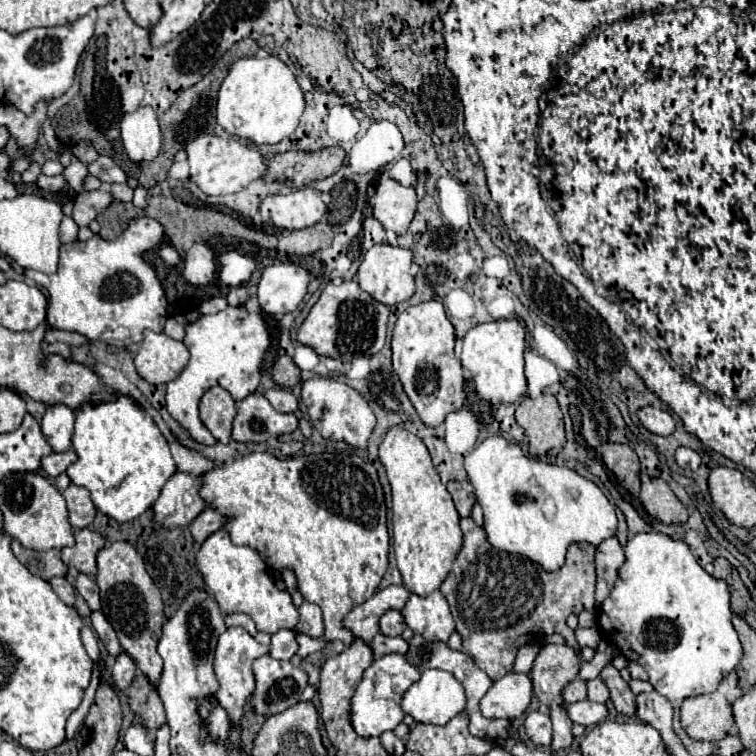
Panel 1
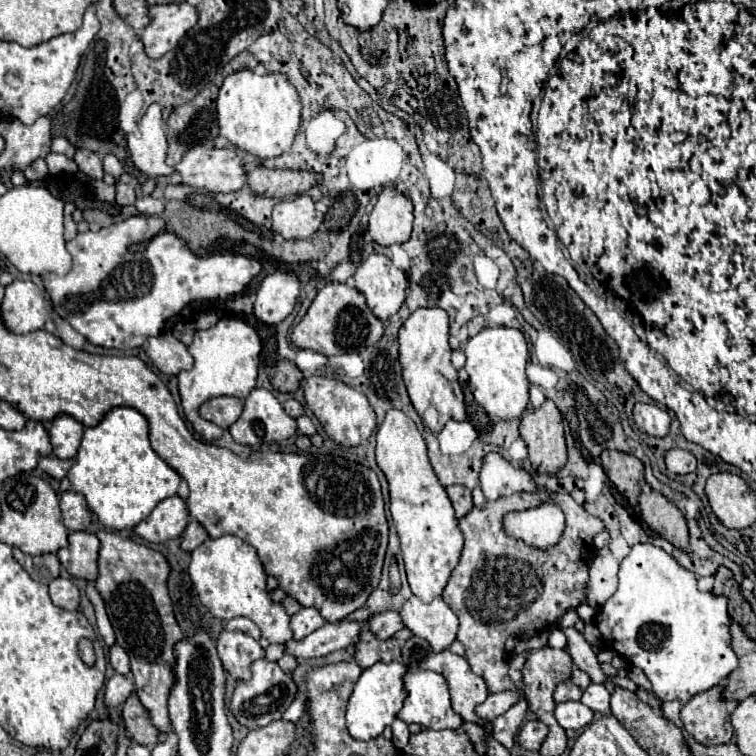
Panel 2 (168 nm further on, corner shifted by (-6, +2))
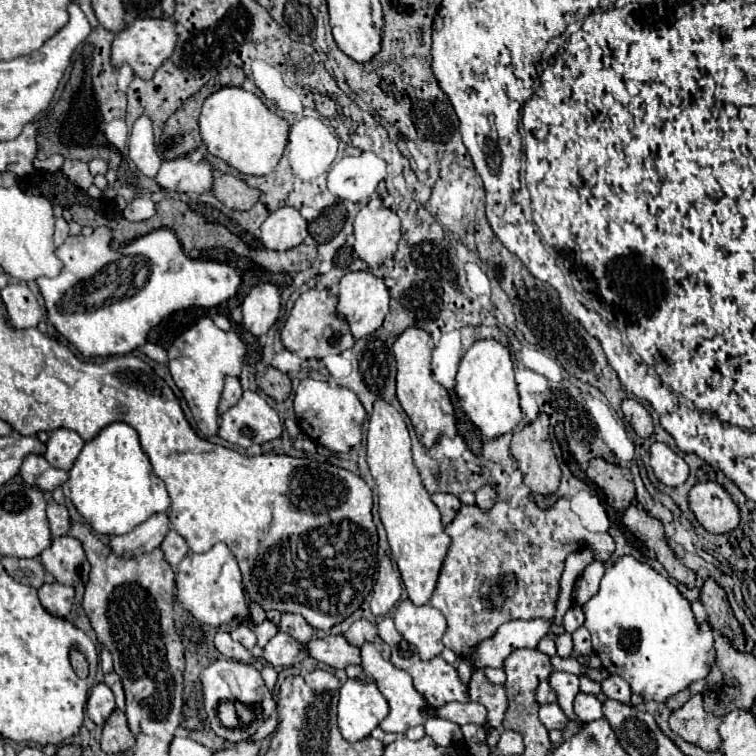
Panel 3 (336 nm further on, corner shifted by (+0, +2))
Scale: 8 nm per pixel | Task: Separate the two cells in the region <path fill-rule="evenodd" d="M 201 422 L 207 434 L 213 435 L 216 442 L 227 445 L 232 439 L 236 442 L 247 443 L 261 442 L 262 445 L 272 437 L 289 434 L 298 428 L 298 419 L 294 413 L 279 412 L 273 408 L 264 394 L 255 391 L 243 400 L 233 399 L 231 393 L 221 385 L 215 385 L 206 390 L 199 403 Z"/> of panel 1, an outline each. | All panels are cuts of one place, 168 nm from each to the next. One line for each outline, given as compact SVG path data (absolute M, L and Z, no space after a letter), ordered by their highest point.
M221 385L206 390L199 403L201 422L207 434L216 442L227 445L232 440L233 419L236 415L236 401Z
M258 391L236 401L232 427L232 439L236 442L249 445L261 442L265 445L269 438L292 433L296 428L298 419L294 413L279 412Z

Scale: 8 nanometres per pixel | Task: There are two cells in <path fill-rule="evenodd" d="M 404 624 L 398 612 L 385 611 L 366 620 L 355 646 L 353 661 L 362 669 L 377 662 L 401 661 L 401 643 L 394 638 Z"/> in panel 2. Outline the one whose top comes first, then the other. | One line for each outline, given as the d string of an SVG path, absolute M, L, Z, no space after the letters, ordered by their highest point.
M394 611L375 614L371 619L366 620L365 625L365 628L369 629L371 634L380 638L380 640L394 637L395 633L402 627L404 627L404 624L401 621L401 617L399 617L398 612Z
M362 629L355 646L353 661L362 669L375 665L377 662L389 663L401 661L401 643L396 638L380 640L369 629Z

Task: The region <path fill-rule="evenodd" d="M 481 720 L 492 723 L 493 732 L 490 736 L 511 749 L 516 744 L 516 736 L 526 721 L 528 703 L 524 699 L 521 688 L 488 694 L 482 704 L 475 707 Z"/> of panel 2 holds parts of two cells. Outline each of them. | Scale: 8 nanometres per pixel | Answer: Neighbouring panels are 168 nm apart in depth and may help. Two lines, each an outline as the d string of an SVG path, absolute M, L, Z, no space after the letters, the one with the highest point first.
M521 688L488 694L486 700L475 707L475 712L481 720L493 723L495 718L505 714L522 697L524 694Z
M524 697L520 698L505 712L493 720L493 732L490 736L501 743L505 748L511 749L516 744L516 736L520 727L526 721L528 703Z

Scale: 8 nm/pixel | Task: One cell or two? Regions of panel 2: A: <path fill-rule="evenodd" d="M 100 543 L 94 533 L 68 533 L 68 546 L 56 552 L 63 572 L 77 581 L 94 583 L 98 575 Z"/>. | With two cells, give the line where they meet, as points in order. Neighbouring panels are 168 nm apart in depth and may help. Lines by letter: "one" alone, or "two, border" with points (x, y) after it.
A: one

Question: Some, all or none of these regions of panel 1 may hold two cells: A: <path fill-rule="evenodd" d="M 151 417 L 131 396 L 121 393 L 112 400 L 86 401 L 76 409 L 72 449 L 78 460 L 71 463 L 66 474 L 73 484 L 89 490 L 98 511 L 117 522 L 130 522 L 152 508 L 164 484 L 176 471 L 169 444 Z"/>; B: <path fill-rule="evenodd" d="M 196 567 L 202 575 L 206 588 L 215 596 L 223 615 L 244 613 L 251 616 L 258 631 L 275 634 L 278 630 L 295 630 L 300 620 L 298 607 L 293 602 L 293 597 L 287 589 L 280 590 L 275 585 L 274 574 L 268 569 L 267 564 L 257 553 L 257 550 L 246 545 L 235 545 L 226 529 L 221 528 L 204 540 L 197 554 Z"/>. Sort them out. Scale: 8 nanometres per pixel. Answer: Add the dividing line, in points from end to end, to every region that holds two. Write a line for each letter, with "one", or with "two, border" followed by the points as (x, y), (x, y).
A: one
B: one

